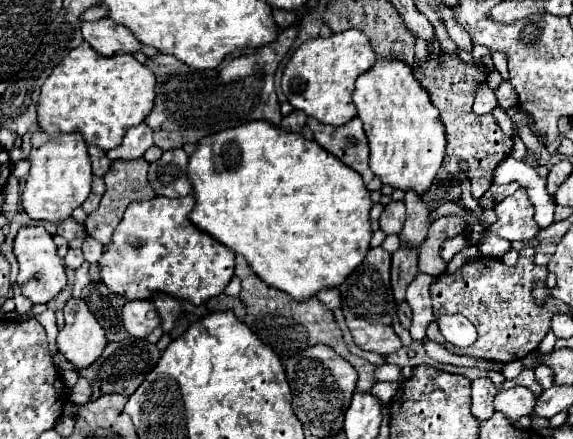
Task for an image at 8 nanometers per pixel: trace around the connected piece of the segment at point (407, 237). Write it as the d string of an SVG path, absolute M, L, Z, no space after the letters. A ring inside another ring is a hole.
M408 192L404 196L404 204L406 204L406 224L404 224L402 232L398 234L400 246L418 248L424 242L426 232L430 228L430 224L428 224L430 210L428 210L426 202L422 198L416 198L416 194L412 194L412 192Z

